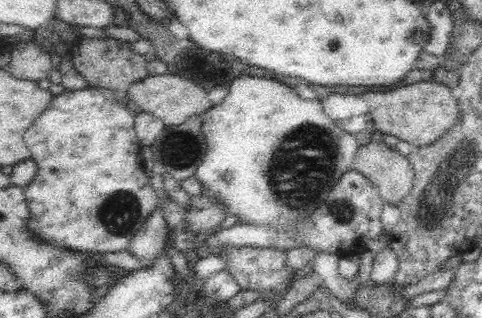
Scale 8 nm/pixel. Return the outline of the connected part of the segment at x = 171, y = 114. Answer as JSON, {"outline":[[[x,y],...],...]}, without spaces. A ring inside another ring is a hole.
{"outline":[[[166,73],[158,76],[146,75],[142,80],[133,82],[126,97],[140,106],[144,112],[156,115],[164,127],[178,126],[192,115],[203,115],[213,105],[206,98],[206,90],[189,79]]]}

